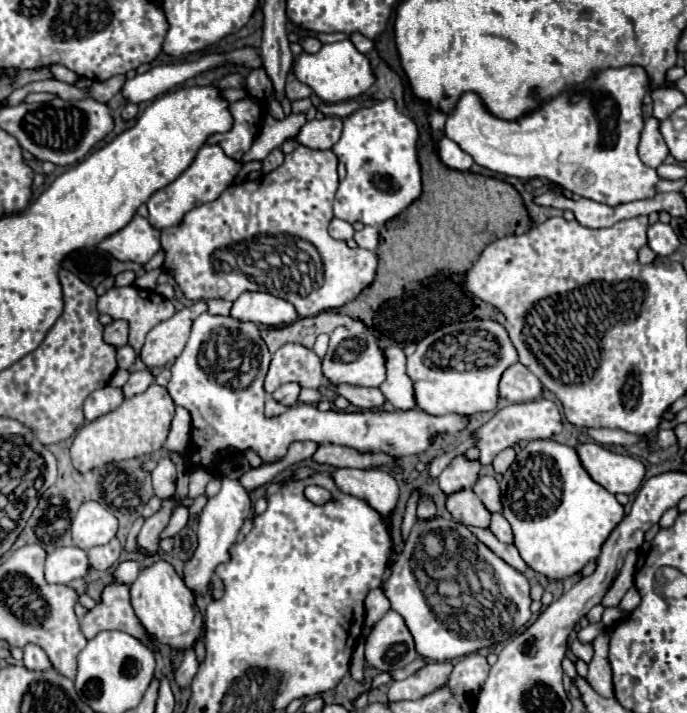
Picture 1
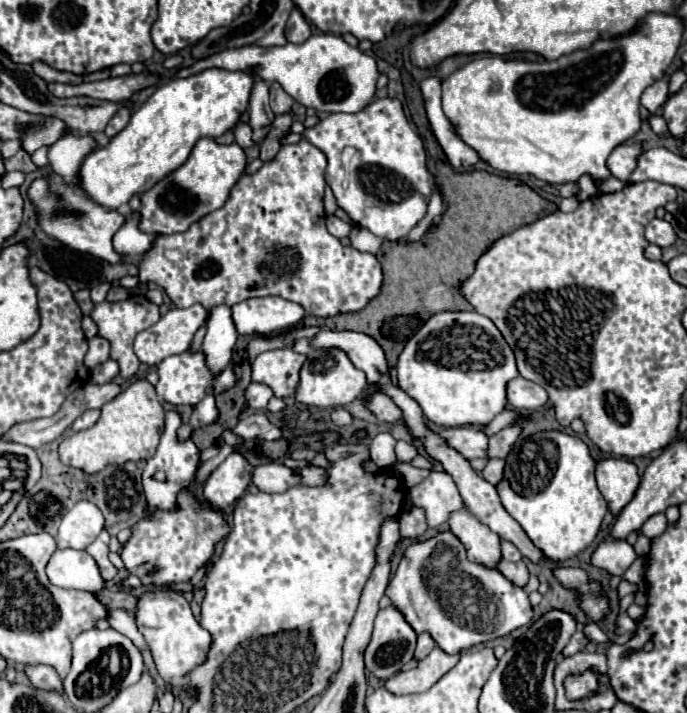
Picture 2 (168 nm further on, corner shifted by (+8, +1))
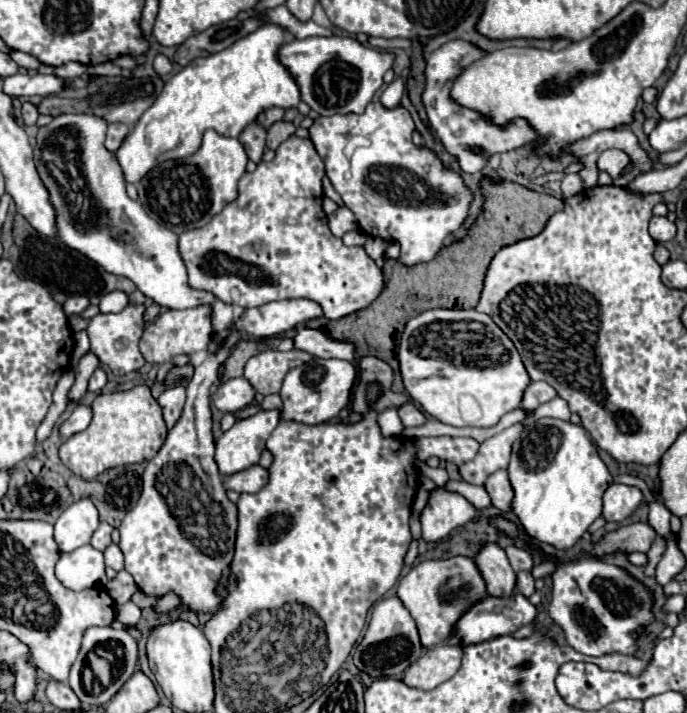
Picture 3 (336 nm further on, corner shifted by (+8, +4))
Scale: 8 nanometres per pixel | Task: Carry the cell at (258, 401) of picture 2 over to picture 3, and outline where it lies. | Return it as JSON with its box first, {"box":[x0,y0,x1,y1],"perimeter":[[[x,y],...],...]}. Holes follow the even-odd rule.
{"box":[210,378,254,412],"perimeter":[[[232,378],[224,380],[214,392],[210,394],[210,400],[220,412],[238,412],[246,404],[254,400],[254,388],[244,378]]]}

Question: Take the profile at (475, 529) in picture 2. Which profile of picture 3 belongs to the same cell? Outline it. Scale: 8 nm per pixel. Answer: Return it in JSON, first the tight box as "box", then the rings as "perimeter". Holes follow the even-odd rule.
{"box":[476,544,516,598],"perimeter":[[[486,544],[476,556],[476,564],[488,584],[488,594],[508,598],[516,590],[516,572],[512,570],[506,552],[498,544]]]}

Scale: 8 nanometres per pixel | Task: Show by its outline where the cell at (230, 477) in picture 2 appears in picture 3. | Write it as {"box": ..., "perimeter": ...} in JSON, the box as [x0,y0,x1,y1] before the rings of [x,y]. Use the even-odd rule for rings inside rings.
{"box":[216,410,278,476],"perimeter":[[[260,410],[254,416],[238,420],[228,432],[224,432],[216,442],[216,462],[220,474],[226,476],[254,466],[278,422],[278,410]]]}

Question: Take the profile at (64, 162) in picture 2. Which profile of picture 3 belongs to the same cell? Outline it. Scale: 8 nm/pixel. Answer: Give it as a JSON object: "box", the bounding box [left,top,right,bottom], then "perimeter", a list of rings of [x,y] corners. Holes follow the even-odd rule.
{"box":[34,114,234,340],"perimeter":[[[62,114],[56,116],[50,124],[42,126],[36,136],[34,146],[34,164],[40,174],[40,180],[44,188],[48,190],[50,202],[56,210],[56,238],[66,244],[68,248],[80,252],[88,260],[102,266],[106,272],[116,276],[126,276],[136,284],[136,288],[156,304],[180,310],[180,308],[194,308],[200,304],[212,304],[212,326],[216,332],[216,338],[222,340],[228,336],[232,322],[234,322],[234,308],[216,300],[210,292],[194,290],[188,286],[188,274],[186,266],[182,262],[182,256],[178,252],[178,236],[160,226],[156,220],[152,220],[140,202],[130,200],[126,194],[126,180],[122,174],[122,168],[112,152],[104,148],[104,136],[106,136],[106,120],[96,114]]]}

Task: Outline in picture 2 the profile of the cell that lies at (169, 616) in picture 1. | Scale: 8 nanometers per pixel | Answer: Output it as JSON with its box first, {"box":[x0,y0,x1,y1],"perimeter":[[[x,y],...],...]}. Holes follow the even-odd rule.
{"box":[136,589,210,691],"perimeter":[[[170,589],[144,591],[136,603],[136,625],[152,651],[158,673],[166,679],[166,683],[174,691],[182,689],[184,675],[192,671],[196,665],[204,663],[206,651],[210,647],[210,635],[194,619],[190,603],[178,591],[170,591]]]}

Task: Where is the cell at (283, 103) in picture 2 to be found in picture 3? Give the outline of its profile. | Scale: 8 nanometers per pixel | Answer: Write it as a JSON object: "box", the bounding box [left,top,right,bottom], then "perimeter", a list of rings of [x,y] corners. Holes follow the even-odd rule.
{"box":[260,108,284,130],"perimeter":[[[270,108],[270,110],[266,110],[266,112],[262,114],[260,124],[262,124],[262,128],[268,130],[274,122],[280,122],[282,116],[284,116],[284,110],[282,110],[282,108]]]}

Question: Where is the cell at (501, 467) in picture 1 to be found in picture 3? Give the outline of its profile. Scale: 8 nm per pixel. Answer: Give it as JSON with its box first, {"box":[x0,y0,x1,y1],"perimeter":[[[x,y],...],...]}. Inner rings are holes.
{"box":[486,470,514,514],"perimeter":[[[506,470],[494,472],[488,480],[486,480],[486,492],[492,498],[494,508],[498,508],[502,514],[510,514],[512,512],[512,498],[514,498],[514,490],[510,486],[508,474]]]}

